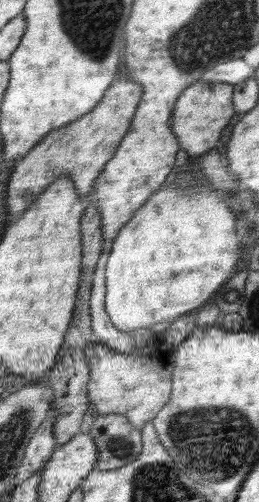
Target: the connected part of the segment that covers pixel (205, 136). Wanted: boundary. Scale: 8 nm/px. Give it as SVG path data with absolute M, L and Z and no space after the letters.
M193 83L179 96L173 111L173 132L189 157L201 157L215 147L224 127L236 111L232 102L235 89L227 83Z

